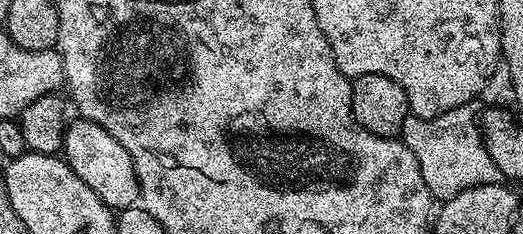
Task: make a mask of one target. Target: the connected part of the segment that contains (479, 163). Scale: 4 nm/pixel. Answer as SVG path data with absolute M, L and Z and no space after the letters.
M475 103L463 104L454 110L446 110L446 114L438 114L438 118L418 118L409 114L404 120L402 139L418 158L418 170L422 170L422 178L437 201L443 202L462 194L462 190L482 186L483 184L499 184L502 177L498 166L486 154L484 138L480 135L481 109Z

